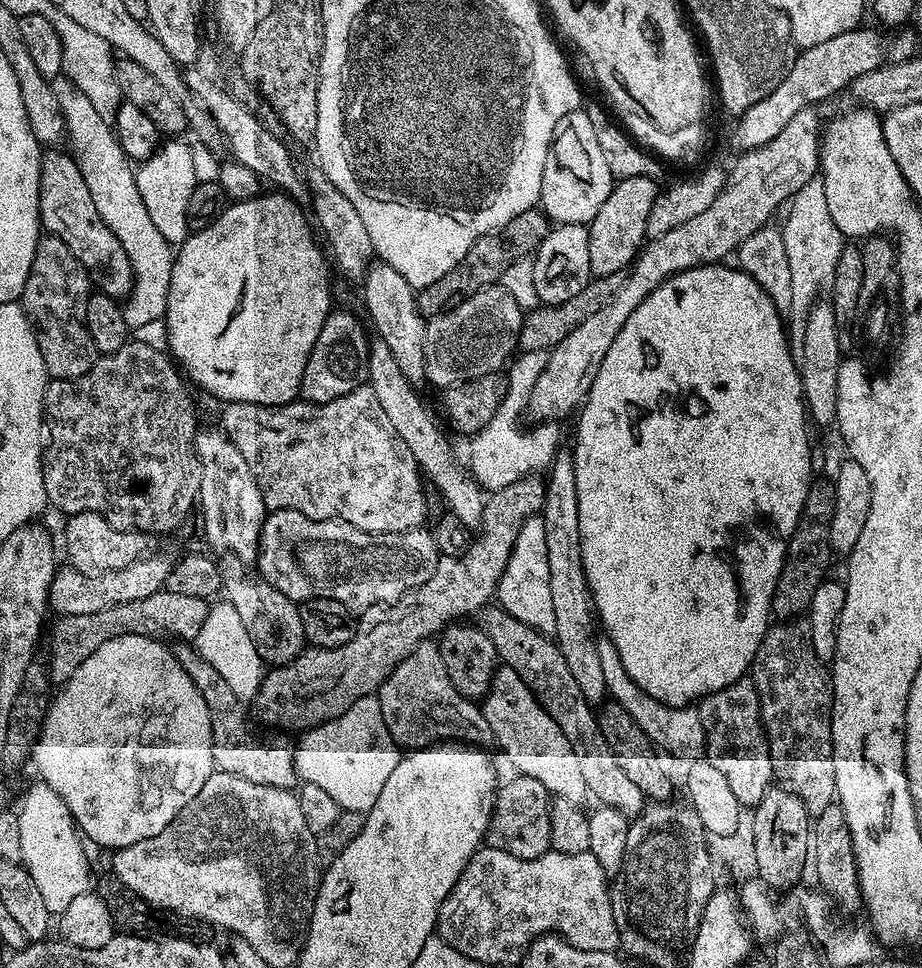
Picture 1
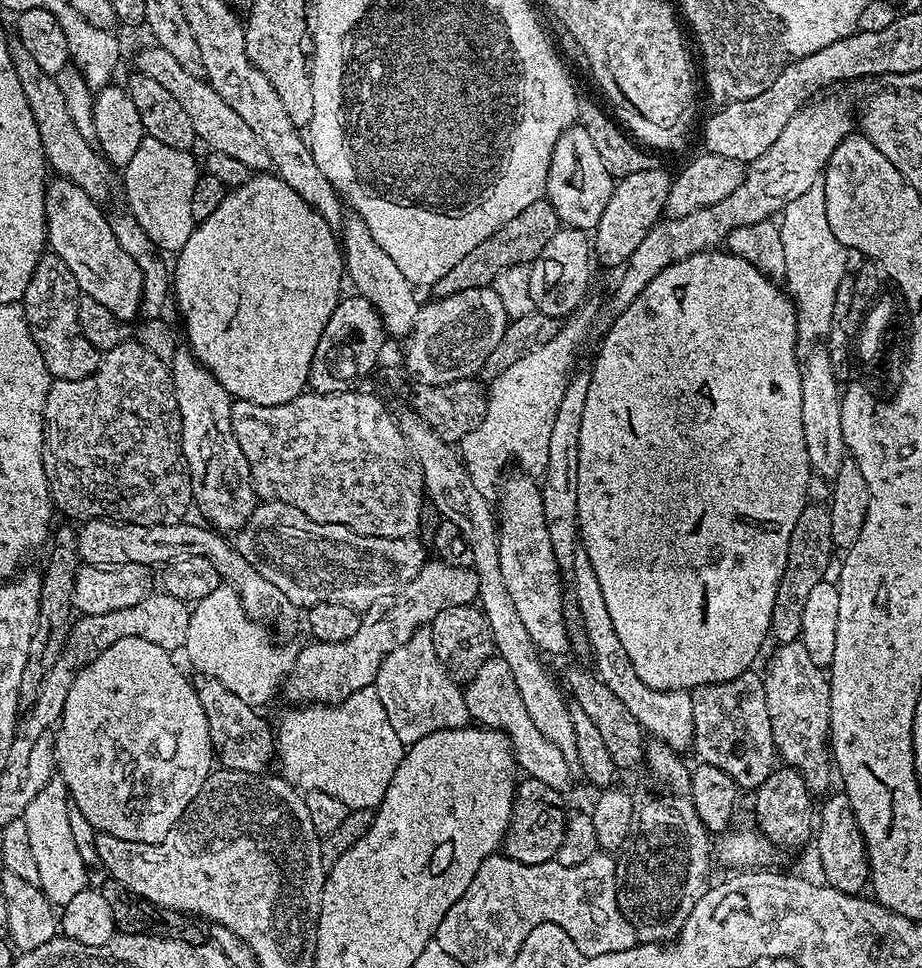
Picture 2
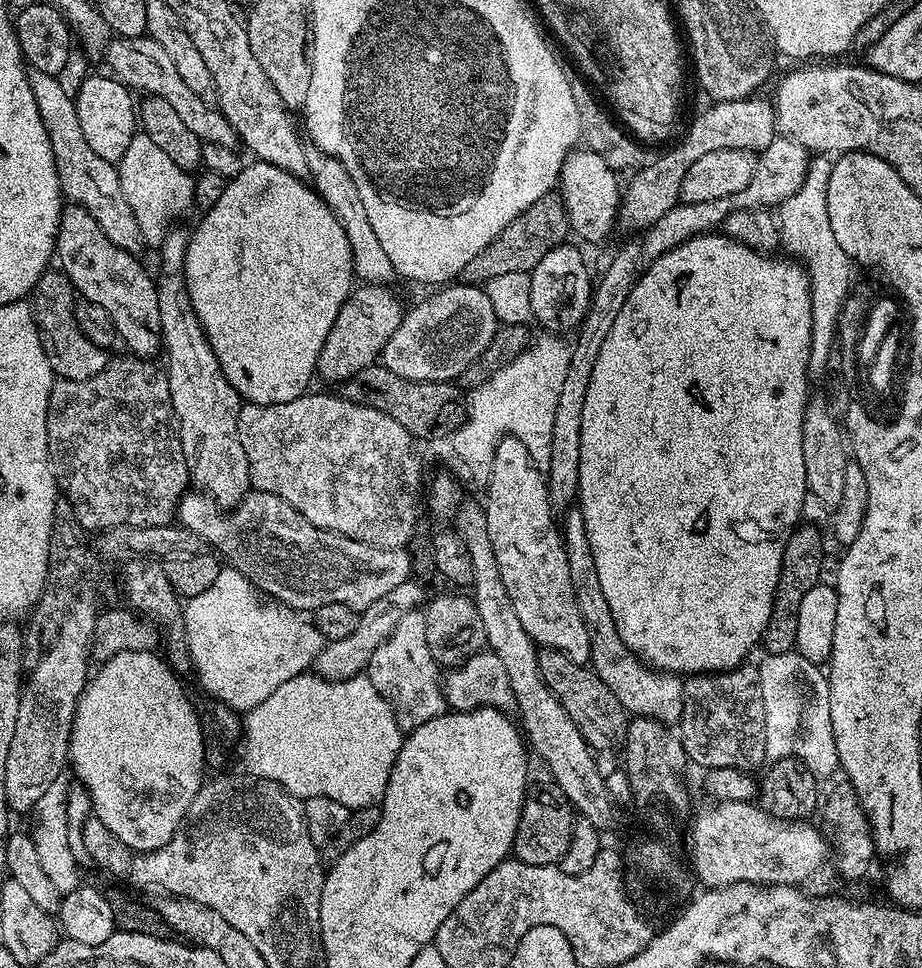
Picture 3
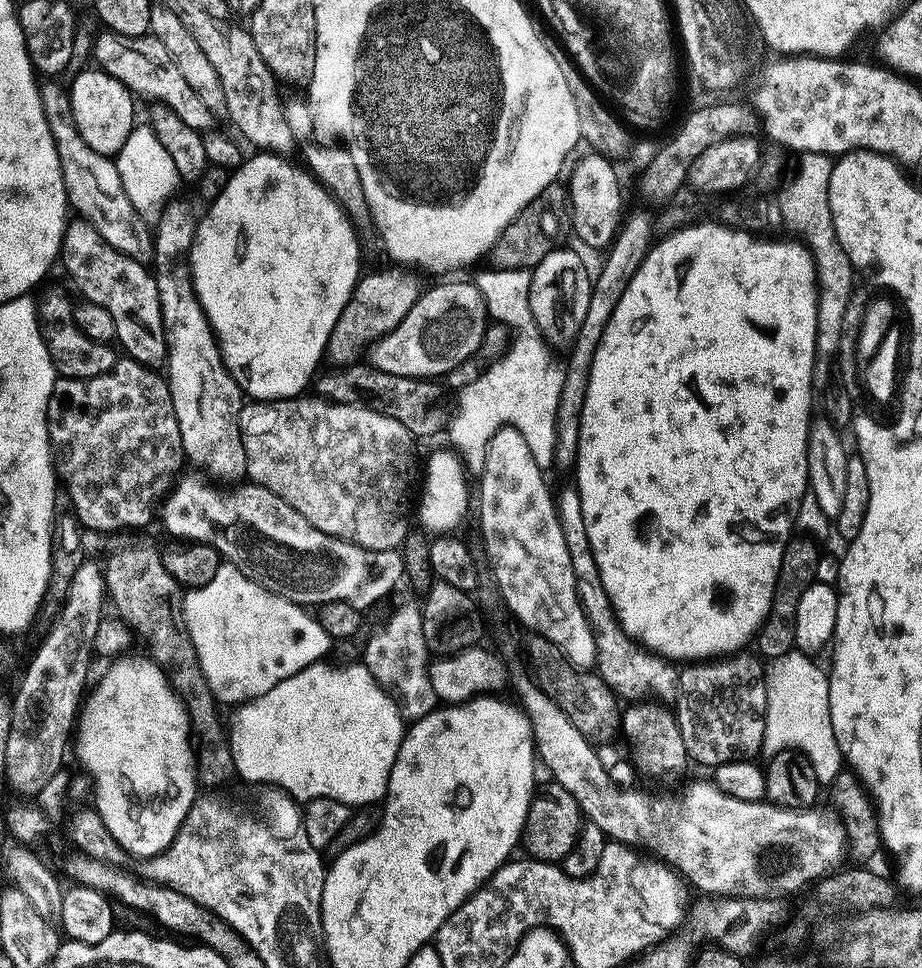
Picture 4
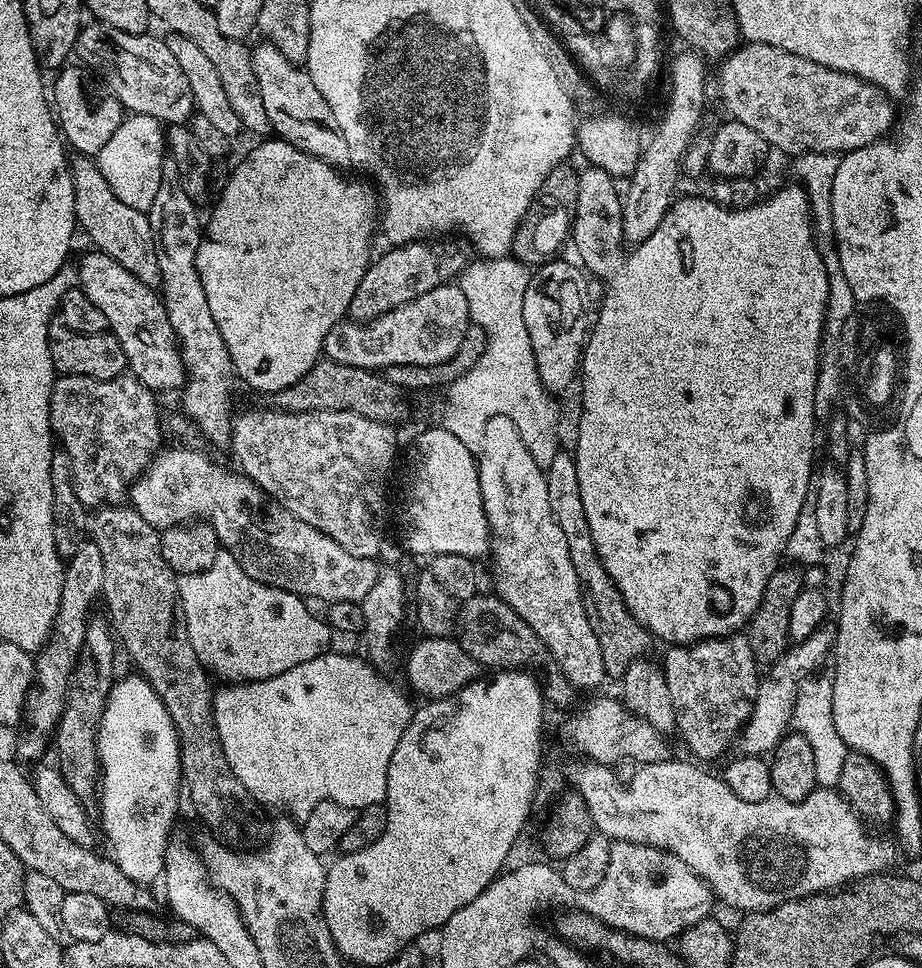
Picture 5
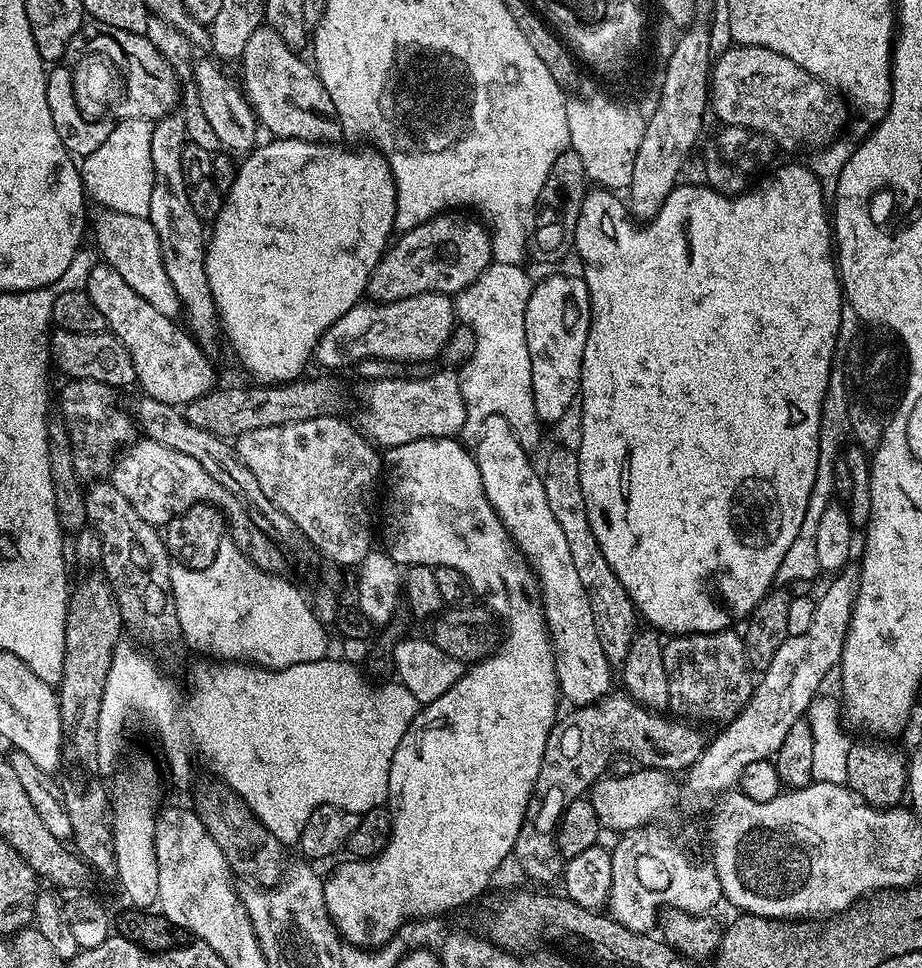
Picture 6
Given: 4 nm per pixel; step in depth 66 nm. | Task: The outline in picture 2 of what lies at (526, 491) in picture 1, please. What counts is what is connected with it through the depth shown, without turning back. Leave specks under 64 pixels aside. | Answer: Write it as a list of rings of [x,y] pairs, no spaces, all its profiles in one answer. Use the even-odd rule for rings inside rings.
[[[435,558],[429,559],[422,566],[422,570],[418,570],[418,574],[415,576],[415,578],[413,578],[410,582],[403,584],[398,592],[390,594],[389,596],[378,598],[378,602],[374,602],[369,606],[369,608],[363,609],[362,615],[360,617],[360,625],[358,626],[357,632],[355,632],[350,638],[346,638],[346,642],[322,642],[321,640],[318,640],[315,642],[308,642],[308,645],[306,645],[304,649],[301,647],[299,651],[297,651],[296,661],[293,662],[292,669],[288,671],[288,675],[285,676],[283,680],[282,692],[284,690],[285,694],[288,695],[290,699],[292,699],[292,702],[338,704],[340,703],[340,701],[345,700],[346,698],[350,698],[358,690],[373,687],[375,676],[378,674],[378,670],[383,662],[383,659],[386,658],[386,656],[390,654],[392,650],[394,650],[398,646],[402,646],[403,643],[410,639],[411,635],[414,634],[416,630],[428,626],[434,619],[435,615],[438,614],[438,612],[442,610],[445,605],[448,605],[450,607],[460,606],[462,604],[471,605],[473,601],[475,601],[478,597],[479,585],[480,583],[478,582],[478,578],[476,577],[476,574],[472,570],[472,568],[459,568],[458,566],[450,566],[446,562],[442,562],[441,560],[437,560]]]

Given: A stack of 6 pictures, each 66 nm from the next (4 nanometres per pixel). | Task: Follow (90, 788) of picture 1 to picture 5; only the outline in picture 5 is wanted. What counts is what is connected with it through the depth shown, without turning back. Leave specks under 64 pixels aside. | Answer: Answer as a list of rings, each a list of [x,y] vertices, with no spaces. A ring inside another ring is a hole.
[[[133,674],[117,679],[112,685],[108,701],[104,707],[104,713],[100,719],[100,729],[96,735],[97,758],[99,760],[99,775],[102,777],[102,798],[104,794],[104,805],[100,808],[100,820],[98,816],[98,824],[104,827],[104,832],[108,835],[108,844],[112,847],[110,851],[111,859],[116,861],[116,865],[122,870],[122,874],[126,874],[126,878],[130,878],[134,883],[141,886],[151,885],[151,880],[159,881],[164,870],[164,851],[168,849],[168,842],[173,835],[172,823],[176,820],[176,811],[180,808],[180,798],[182,802],[182,779],[180,766],[180,740],[179,734],[176,732],[176,726],[167,713],[166,706],[163,705],[162,698],[158,696],[150,682],[144,679],[140,674]]]

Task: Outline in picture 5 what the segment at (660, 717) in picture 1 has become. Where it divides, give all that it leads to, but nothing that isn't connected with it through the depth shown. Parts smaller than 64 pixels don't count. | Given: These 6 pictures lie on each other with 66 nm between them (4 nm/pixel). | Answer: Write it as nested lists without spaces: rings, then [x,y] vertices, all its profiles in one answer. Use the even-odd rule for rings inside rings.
[[[562,450],[560,457],[560,521],[558,527],[566,538],[566,546],[570,550],[570,562],[574,562],[574,574],[578,574],[580,593],[584,596],[586,618],[590,618],[590,626],[594,626],[594,634],[598,634],[598,646],[602,646],[602,662],[605,673],[609,677],[623,677],[624,671],[645,655],[650,641],[648,629],[630,614],[618,586],[606,574],[606,566],[598,558],[598,550],[594,546],[594,538],[590,534],[590,522],[586,522],[586,509],[582,506],[582,486],[578,486],[578,466],[576,457],[571,451]]]

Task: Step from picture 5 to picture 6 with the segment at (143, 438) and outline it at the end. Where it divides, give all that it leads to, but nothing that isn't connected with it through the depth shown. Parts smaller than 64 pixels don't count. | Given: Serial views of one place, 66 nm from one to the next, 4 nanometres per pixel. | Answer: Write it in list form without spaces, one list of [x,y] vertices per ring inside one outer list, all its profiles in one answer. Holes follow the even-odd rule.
[[[68,380],[60,392],[60,412],[72,443],[74,466],[80,478],[91,482],[111,473],[114,453],[133,443],[138,436],[138,425],[116,405],[113,389],[102,382]]]

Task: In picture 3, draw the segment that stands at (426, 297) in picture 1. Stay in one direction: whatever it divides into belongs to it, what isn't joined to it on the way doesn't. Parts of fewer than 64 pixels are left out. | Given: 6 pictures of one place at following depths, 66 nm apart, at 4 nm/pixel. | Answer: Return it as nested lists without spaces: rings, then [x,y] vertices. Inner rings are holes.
[[[544,199],[534,202],[524,211],[526,213],[526,222],[520,216],[516,216],[511,222],[501,230],[470,262],[466,262],[462,273],[462,280],[465,284],[474,284],[477,286],[487,285],[488,281],[498,278],[498,274],[514,274],[515,272],[531,273],[532,269],[542,262],[542,258],[554,246],[546,246],[544,238],[553,236],[555,239],[563,239],[564,235],[569,235],[568,218],[560,218],[558,210],[554,210],[552,204],[548,204]]]

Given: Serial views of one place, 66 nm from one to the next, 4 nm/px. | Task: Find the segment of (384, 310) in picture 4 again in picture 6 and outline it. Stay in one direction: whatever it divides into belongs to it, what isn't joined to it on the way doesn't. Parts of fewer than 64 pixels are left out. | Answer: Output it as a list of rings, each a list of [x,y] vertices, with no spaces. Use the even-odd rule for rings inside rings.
[[[441,214],[403,233],[370,274],[367,295],[373,301],[387,302],[427,292],[455,294],[470,287],[493,263],[492,237],[487,227],[479,228],[464,216]]]

